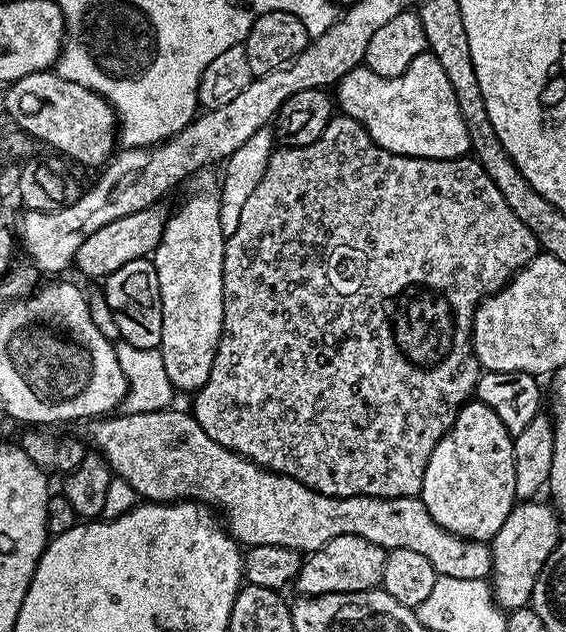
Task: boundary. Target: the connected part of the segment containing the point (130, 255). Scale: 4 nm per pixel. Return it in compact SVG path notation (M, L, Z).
M161 205L144 208L142 211L132 212L123 218L116 219L110 224L87 236L79 251L76 252L73 265L86 278L105 280L112 272L116 272L124 264L132 260L150 258L154 249L160 244L162 233L166 227L167 211L161 210Z

